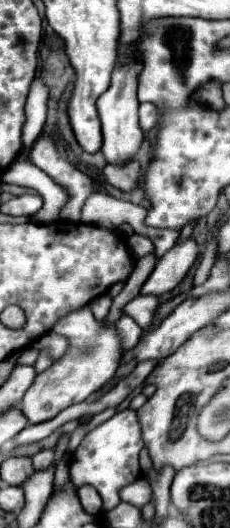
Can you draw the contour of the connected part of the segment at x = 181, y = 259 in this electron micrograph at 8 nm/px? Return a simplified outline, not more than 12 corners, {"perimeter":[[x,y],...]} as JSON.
{"perimeter":[[193,238],[173,246],[139,294],[163,296],[183,282],[197,258]]}

